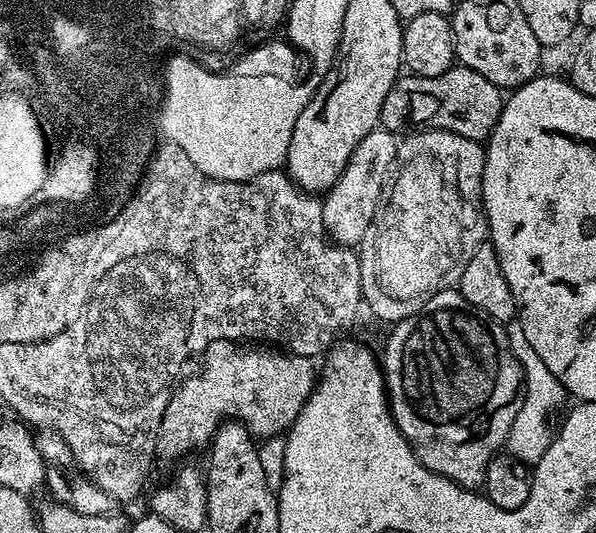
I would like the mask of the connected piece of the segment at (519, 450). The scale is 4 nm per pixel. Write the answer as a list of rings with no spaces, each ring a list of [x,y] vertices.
[[[516,317],[510,320],[506,325],[507,339],[510,342],[510,348],[513,349],[518,363],[522,366],[523,375],[526,377],[526,397],[522,401],[522,409],[517,413],[517,418],[513,421],[513,426],[509,429],[509,437],[505,441],[506,452],[515,459],[521,460],[528,467],[533,467],[539,463],[541,457],[548,451],[553,438],[553,431],[548,427],[549,415],[564,400],[567,394],[564,386],[553,376],[545,361],[537,357],[533,345],[526,340],[525,329],[522,319]]]

